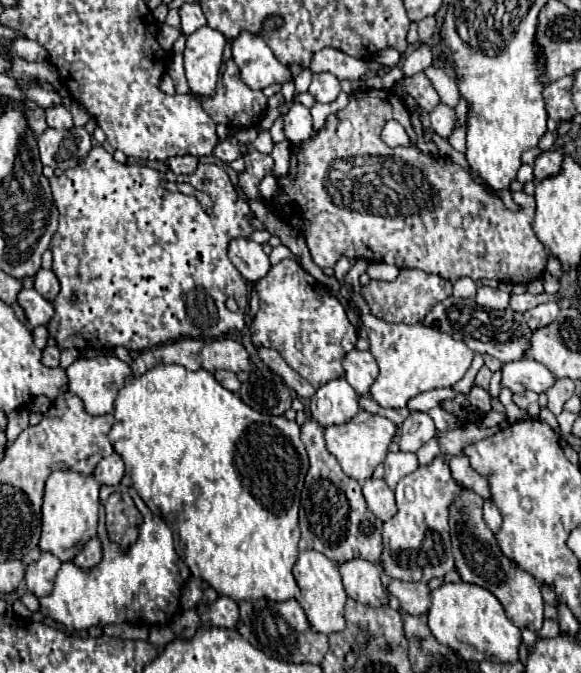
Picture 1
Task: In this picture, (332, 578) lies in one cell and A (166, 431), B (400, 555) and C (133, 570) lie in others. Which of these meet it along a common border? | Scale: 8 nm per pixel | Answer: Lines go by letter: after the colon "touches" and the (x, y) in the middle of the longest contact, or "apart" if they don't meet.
A: touches (294, 576)
B: apart
C: apart

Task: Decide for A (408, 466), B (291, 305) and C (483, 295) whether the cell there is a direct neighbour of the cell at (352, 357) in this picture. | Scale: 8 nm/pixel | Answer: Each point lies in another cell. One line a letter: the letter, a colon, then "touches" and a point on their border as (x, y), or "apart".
A: apart
B: touches (342, 358)
C: apart

